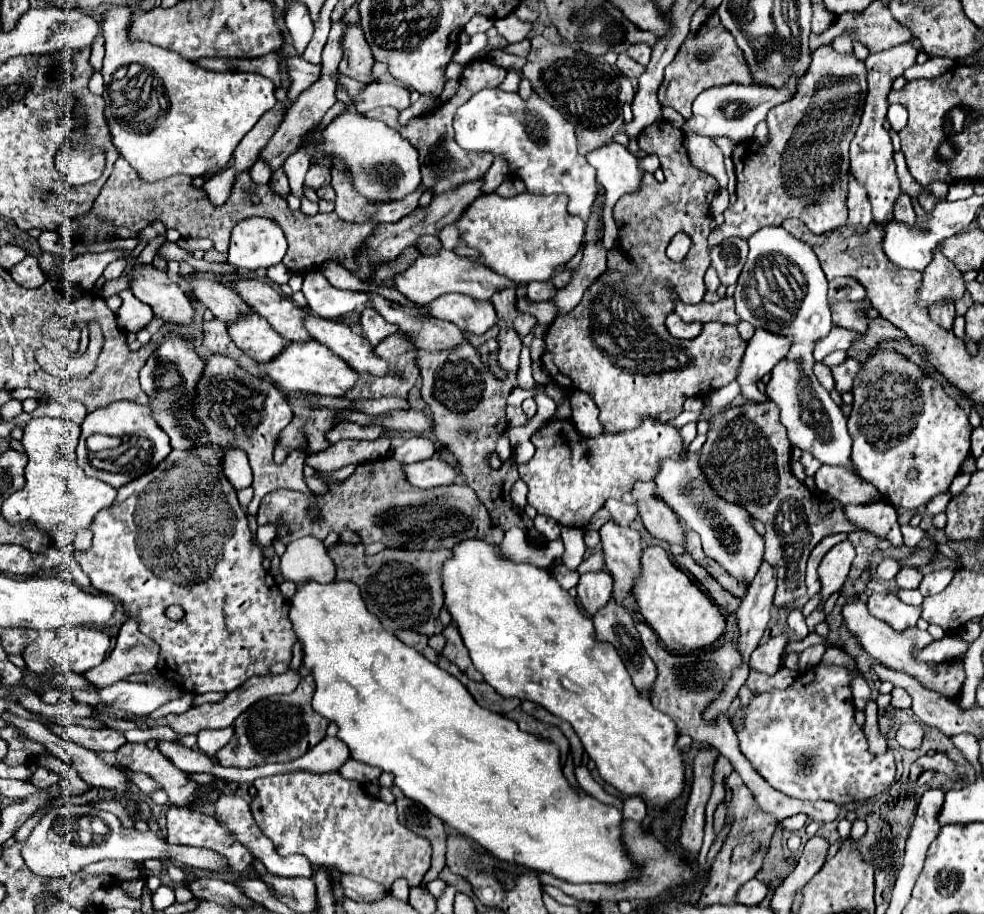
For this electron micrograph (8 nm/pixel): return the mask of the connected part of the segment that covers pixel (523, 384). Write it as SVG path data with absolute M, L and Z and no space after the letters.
M529 348L521 350L521 358L519 358L519 372L517 372L517 386L519 388L535 388L535 380L531 376L531 358L529 358Z

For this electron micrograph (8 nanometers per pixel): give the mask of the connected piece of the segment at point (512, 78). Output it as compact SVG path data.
M509 70L507 78L501 82L499 88L507 90L507 92L517 92L517 88L519 88L519 74L515 70Z

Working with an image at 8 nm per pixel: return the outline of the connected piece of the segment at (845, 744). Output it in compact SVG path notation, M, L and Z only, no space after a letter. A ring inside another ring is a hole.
M817 664L807 672L795 676L787 688L773 688L755 694L747 706L739 706L731 718L737 732L739 748L751 766L779 792L799 800L831 800L837 804L865 802L895 782L895 756L891 750L885 754L871 754L863 728L855 722L855 706L851 694L853 672L845 666Z

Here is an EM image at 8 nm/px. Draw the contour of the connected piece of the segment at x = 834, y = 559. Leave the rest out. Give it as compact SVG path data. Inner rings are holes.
M849 540L839 542L837 546L833 546L825 554L825 558L819 564L819 578L821 578L823 598L819 606L817 606L818 610L824 608L829 594L837 592L843 586L843 582L845 582L845 578L849 574L849 568L853 564L853 558L855 558L855 548L853 548L853 544Z

